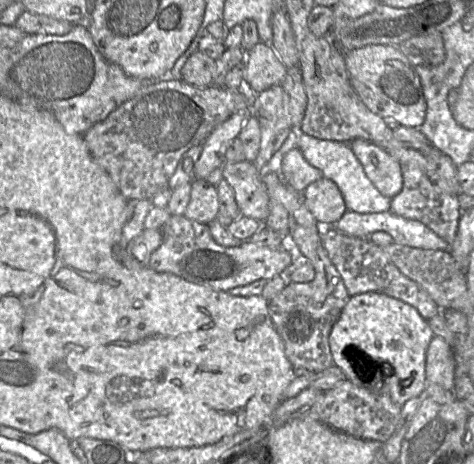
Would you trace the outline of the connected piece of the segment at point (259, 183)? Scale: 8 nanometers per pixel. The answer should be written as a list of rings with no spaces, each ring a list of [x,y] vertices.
[[[247,160],[225,162],[221,168],[241,215],[263,224],[269,215],[269,197],[260,171]]]

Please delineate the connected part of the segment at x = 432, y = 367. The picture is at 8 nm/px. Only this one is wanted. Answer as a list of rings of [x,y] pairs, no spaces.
[[[437,336],[431,340],[426,352],[426,385],[437,384],[445,390],[453,390],[455,384],[455,359],[452,347]]]

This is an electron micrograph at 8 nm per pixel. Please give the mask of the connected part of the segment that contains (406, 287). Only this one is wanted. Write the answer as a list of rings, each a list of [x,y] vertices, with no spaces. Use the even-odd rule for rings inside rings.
[[[324,227],[322,244],[327,255],[339,272],[350,297],[365,292],[383,293],[413,306],[427,322],[442,310],[418,283],[403,275],[393,264],[383,247],[367,238],[349,236],[335,229]]]

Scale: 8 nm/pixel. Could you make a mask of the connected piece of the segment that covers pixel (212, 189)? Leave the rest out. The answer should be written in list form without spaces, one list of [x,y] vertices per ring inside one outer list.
[[[194,178],[191,182],[189,203],[183,215],[186,218],[208,224],[216,219],[218,208],[216,186],[206,179]]]

